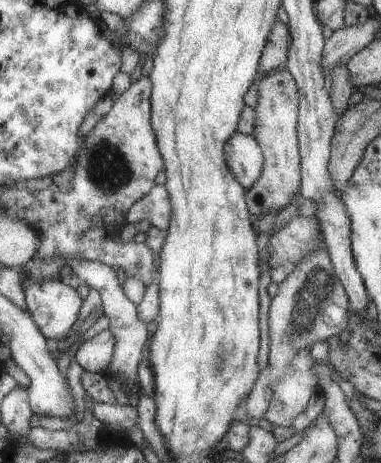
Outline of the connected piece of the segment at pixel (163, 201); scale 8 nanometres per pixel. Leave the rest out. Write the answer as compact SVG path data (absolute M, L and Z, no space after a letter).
M154 184L148 194L130 206L126 215L127 223L136 223L139 220L146 220L159 230L168 227L170 219L170 199L164 184Z

